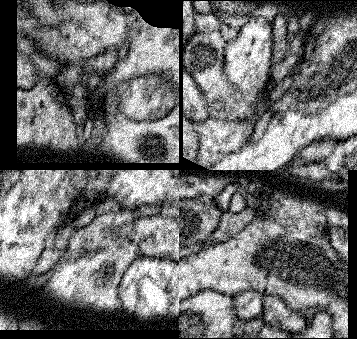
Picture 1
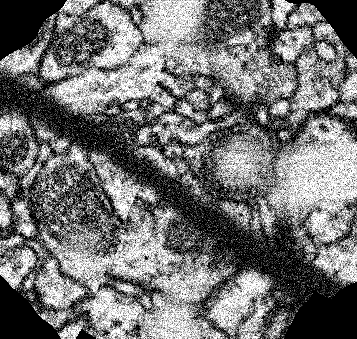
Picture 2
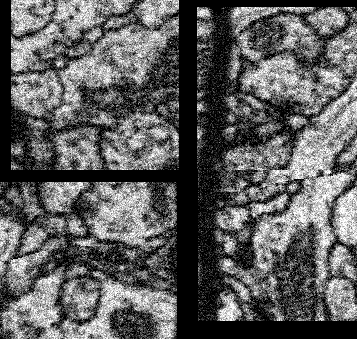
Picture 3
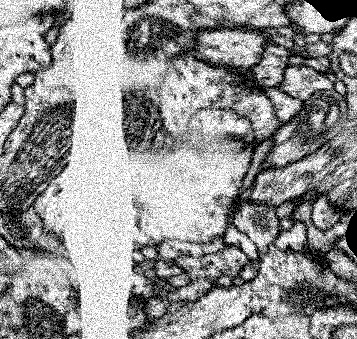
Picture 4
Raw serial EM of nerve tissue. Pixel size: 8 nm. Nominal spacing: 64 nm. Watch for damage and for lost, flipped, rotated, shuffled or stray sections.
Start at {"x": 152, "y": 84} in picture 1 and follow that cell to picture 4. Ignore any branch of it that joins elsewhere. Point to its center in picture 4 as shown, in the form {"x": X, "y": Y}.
{"x": 351, "y": 66}

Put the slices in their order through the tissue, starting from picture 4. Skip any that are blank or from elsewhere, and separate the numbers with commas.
4, 3, 2, 1

